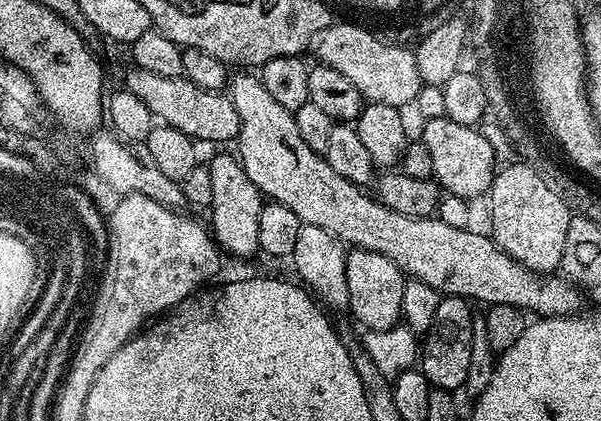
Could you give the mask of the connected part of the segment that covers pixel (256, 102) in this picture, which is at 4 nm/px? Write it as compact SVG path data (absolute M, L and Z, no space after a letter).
M239 72L230 79L229 97L233 108L239 117L239 136L237 139L237 157L249 180L257 184L259 193L264 199L285 204L297 216L304 225L316 225L317 228L327 229L351 248L368 250L369 252L381 252L381 256L389 256L397 268L401 268L407 278L416 278L429 288L437 288L440 295L466 298L472 303L483 302L487 306L497 304L509 304L517 306L524 312L530 312L535 316L553 318L556 316L570 316L582 311L583 298L580 287L563 276L544 276L542 273L525 268L517 260L513 260L495 245L494 238L485 235L477 235L467 229L453 228L453 224L445 224L437 216L430 218L414 218L413 216L401 216L401 212L393 212L378 197L371 198L362 186L345 180L345 176L337 176L333 168L329 168L327 159L323 155L313 152L305 140L301 140L301 131L297 128L297 120L292 111L281 108L269 92L265 92L265 84L262 77L251 72Z

